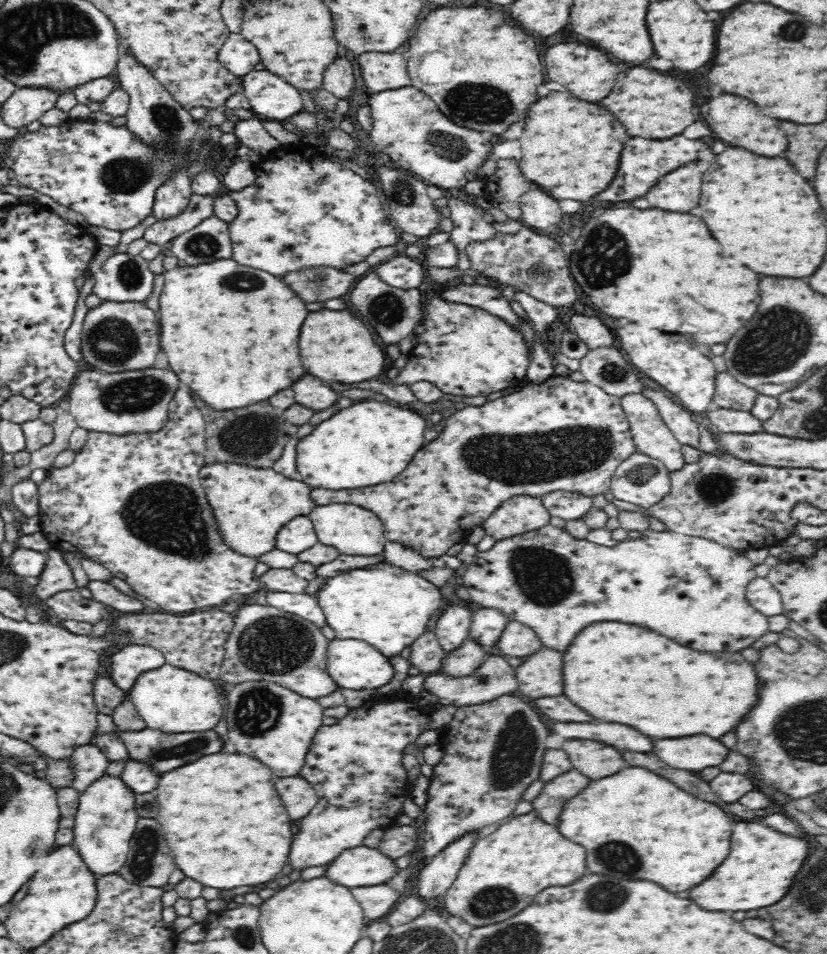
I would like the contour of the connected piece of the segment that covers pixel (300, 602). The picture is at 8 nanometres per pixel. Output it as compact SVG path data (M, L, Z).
M267 592L266 600L268 605L301 616L318 628L324 628L327 625L318 599L314 596L306 596L303 592L300 594Z

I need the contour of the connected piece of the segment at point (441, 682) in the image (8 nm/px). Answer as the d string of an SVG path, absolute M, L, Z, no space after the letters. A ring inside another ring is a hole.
M486 654L484 662L470 674L452 675L444 672L430 674L430 678L426 678L423 684L423 690L428 688L428 692L436 694L439 705L453 706L456 709L472 706L496 698L501 694L512 694L517 690L519 686L516 670L517 668L511 666L502 656L488 656Z

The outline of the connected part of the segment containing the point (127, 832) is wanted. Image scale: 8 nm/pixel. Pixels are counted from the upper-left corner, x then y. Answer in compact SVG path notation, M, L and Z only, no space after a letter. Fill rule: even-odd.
M128 760L119 776L104 775L79 795L74 813L73 847L90 875L96 879L119 875L126 865L130 852L130 839L138 818L133 809L135 794L148 792L156 786L156 776L150 774L148 766Z

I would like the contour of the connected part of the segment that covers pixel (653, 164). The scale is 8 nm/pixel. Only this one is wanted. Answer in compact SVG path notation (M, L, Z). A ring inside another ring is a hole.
M676 134L676 136L666 138L666 140L630 138L626 142L626 150L622 154L622 166L618 170L618 178L614 178L614 186L610 186L610 190L606 190L606 194L596 196L594 200L602 202L602 204L616 204L616 202L634 200L634 198L646 194L650 190L650 186L654 182L658 182L658 178L662 178L670 170L698 160L698 156L700 156L700 152L704 148L706 148L706 142L702 138L690 140L690 138L682 136L682 134Z

